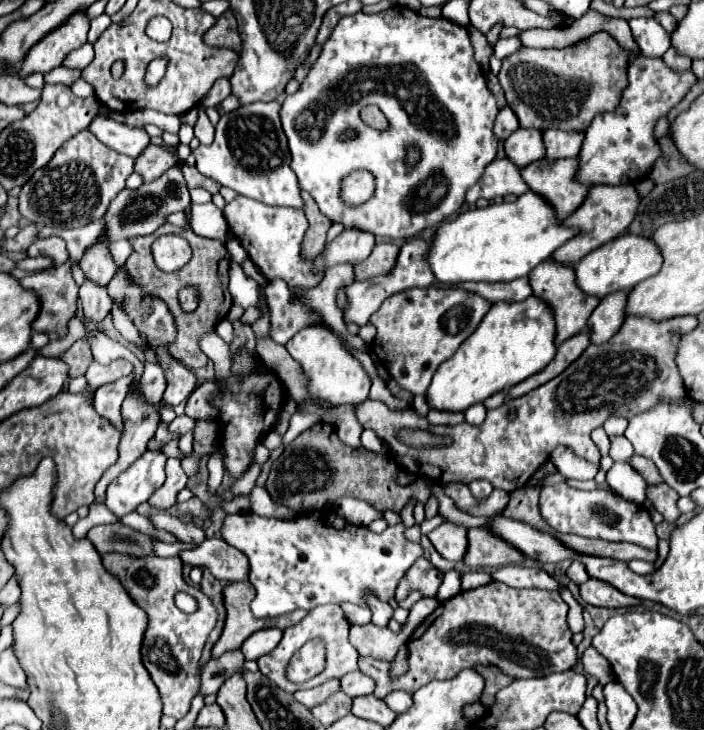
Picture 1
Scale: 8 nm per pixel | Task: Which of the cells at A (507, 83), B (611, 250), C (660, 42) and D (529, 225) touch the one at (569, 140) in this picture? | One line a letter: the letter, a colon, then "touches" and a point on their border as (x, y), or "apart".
A: touches (562, 130)
B: apart
C: apart
D: apart

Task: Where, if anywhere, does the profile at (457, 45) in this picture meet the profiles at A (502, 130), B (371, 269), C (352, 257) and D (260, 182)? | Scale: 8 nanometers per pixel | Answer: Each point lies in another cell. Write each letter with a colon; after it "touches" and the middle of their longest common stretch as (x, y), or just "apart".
A: touches (492, 127)
B: touches (385, 240)
C: touches (362, 230)
D: touches (288, 149)

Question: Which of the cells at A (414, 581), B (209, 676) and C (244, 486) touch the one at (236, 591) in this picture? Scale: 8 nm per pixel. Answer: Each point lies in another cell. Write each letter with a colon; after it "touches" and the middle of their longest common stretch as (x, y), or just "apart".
A: apart
B: touches (225, 652)
C: apart

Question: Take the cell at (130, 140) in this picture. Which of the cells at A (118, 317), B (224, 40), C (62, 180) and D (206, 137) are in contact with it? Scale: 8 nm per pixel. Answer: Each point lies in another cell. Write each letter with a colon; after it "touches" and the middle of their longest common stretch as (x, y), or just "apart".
A: apart
B: apart
C: touches (109, 146)
D: apart

